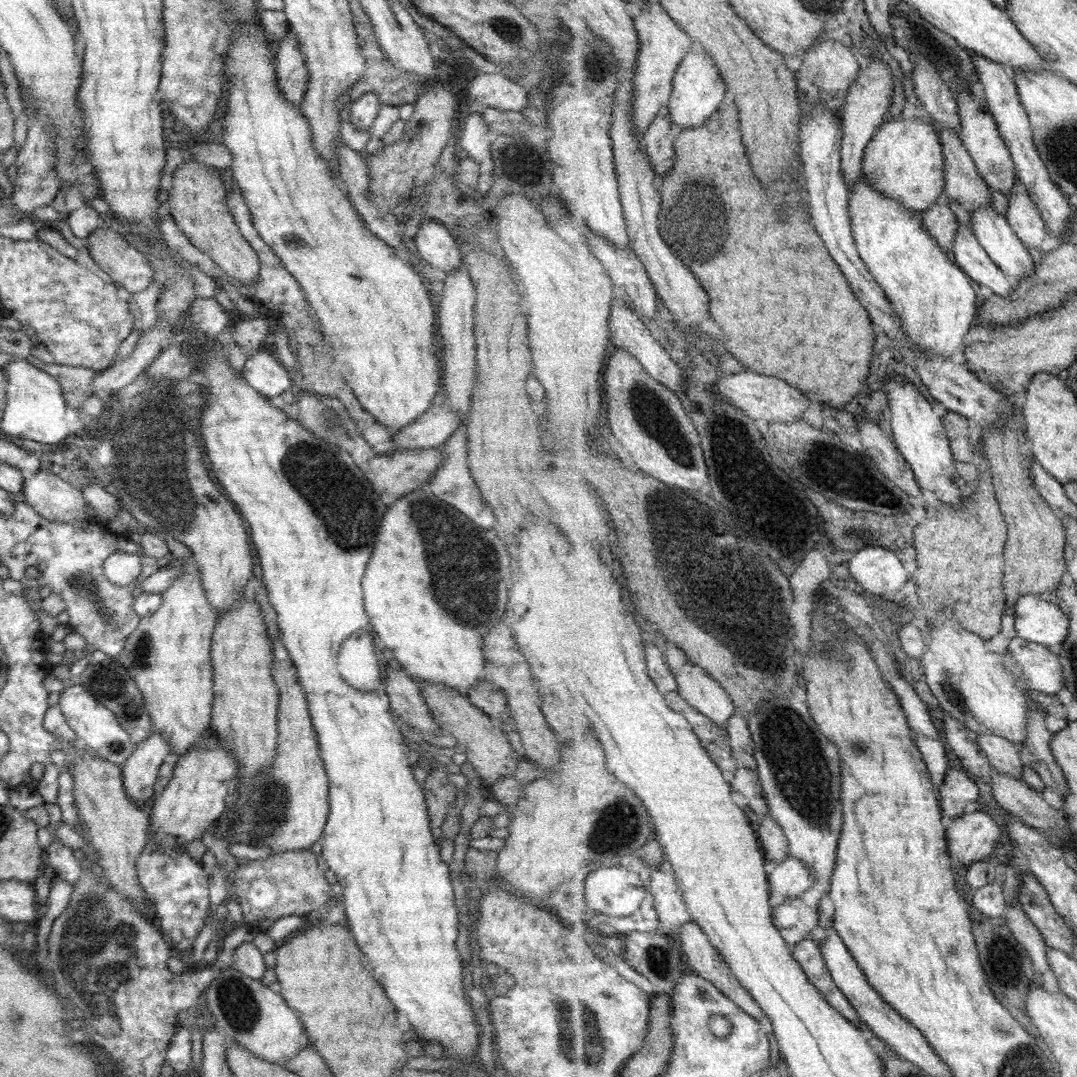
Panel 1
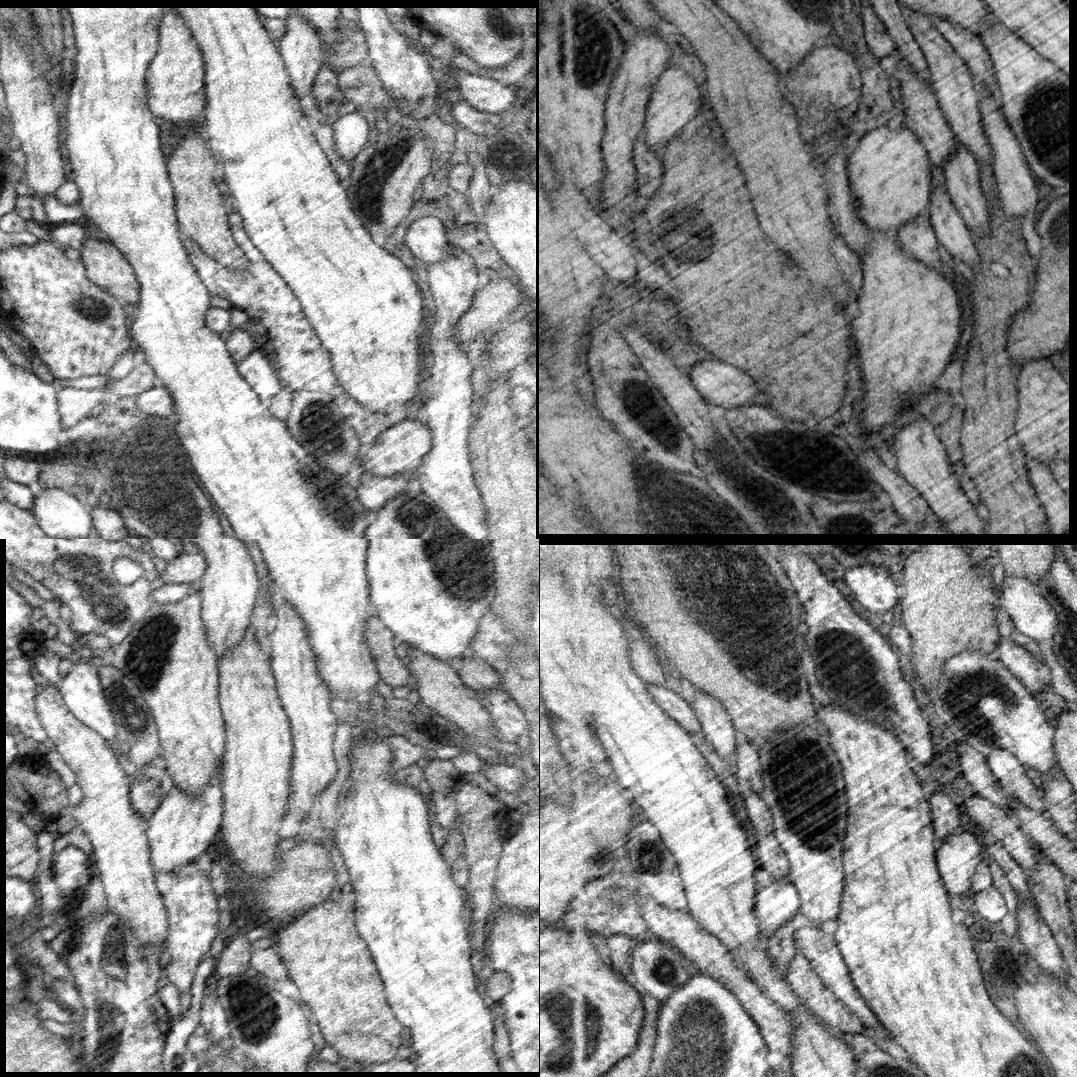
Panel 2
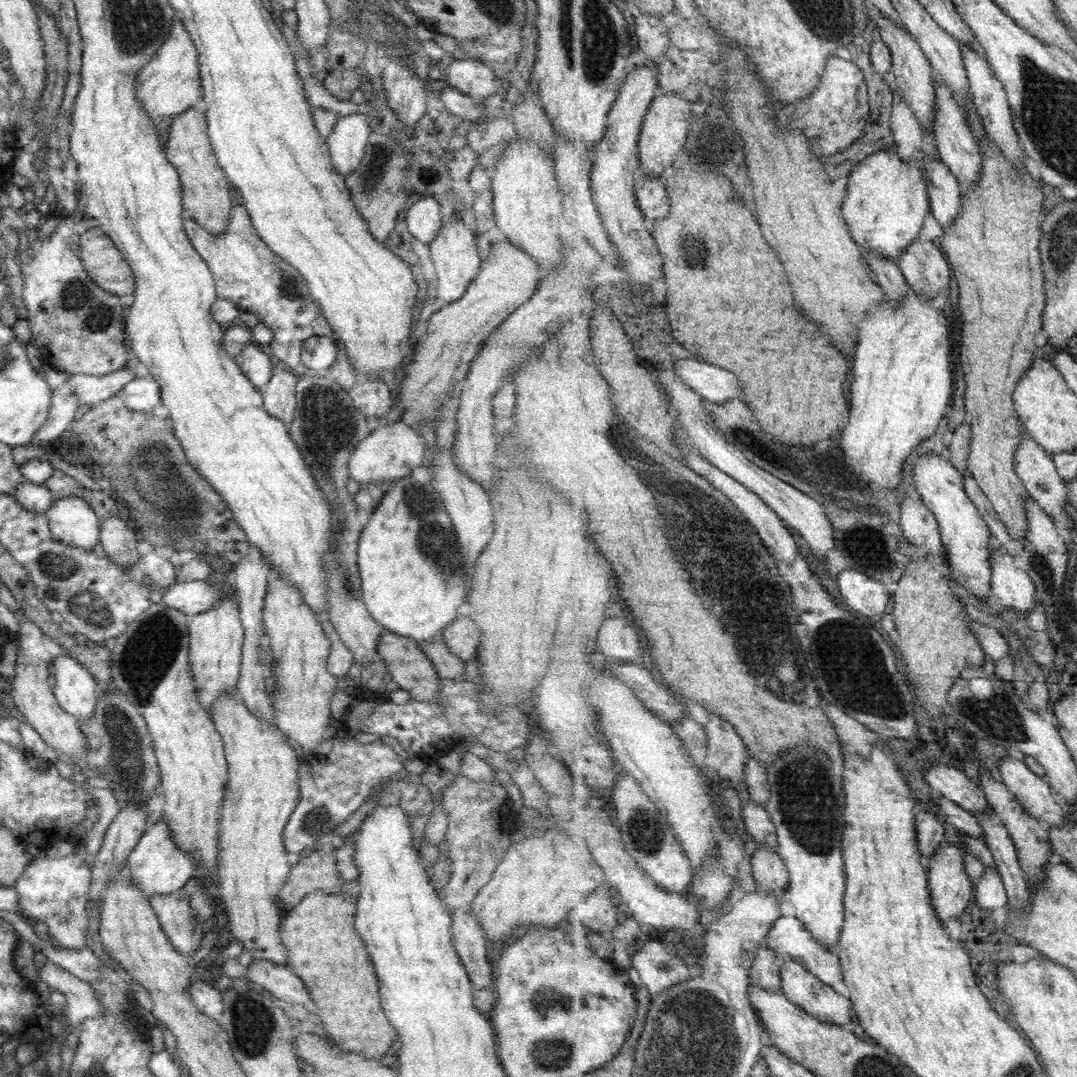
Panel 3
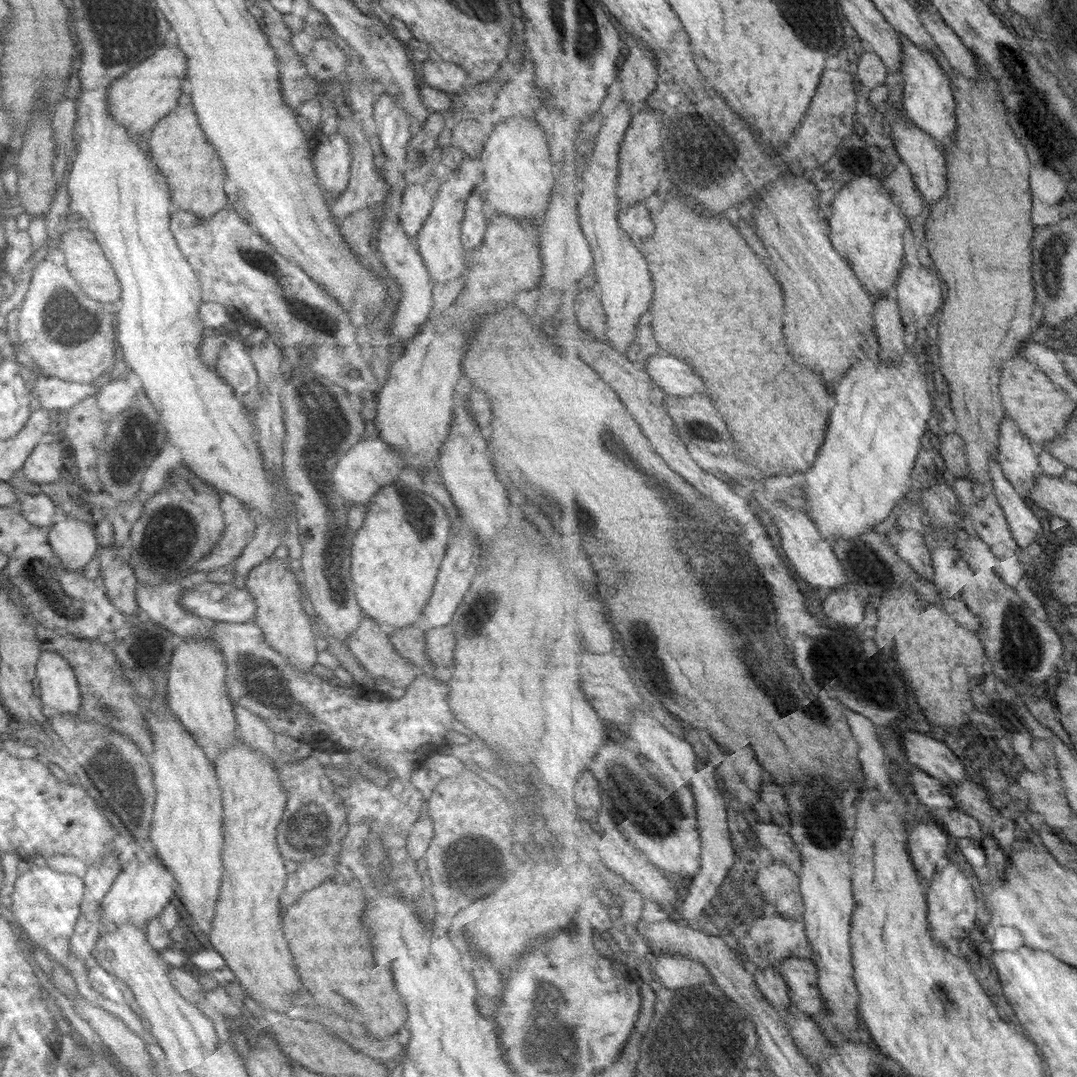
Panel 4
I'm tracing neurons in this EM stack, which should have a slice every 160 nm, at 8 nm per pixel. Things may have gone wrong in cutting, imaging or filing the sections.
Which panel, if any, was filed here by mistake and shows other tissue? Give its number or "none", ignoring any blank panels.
none

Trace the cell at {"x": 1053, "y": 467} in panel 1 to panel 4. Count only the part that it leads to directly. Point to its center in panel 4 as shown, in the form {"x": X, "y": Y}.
{"x": 1042, "y": 408}

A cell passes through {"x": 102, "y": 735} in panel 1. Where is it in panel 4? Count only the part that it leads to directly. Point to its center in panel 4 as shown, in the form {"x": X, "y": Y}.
{"x": 55, "y": 679}

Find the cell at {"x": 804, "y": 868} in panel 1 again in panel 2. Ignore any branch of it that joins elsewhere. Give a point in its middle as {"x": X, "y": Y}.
{"x": 776, "y": 905}

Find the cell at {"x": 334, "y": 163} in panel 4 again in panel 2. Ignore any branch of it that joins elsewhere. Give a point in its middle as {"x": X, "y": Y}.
{"x": 351, "y": 131}

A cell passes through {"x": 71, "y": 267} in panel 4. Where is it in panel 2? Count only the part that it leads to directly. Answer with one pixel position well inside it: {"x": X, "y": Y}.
{"x": 104, "y": 265}

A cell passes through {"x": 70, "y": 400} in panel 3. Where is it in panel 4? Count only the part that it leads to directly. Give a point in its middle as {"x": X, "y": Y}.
{"x": 0, "y": 462}

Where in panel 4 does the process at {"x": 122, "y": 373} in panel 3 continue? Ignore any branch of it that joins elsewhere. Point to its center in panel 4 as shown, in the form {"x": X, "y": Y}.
{"x": 53, "y": 394}

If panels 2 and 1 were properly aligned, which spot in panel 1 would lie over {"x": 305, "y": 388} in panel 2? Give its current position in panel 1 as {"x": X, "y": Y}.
{"x": 308, "y": 381}

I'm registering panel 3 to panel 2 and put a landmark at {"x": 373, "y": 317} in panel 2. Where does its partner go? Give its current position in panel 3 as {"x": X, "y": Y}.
{"x": 376, "y": 310}

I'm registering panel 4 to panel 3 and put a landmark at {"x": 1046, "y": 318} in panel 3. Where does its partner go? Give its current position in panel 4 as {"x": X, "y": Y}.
{"x": 1038, "y": 323}

